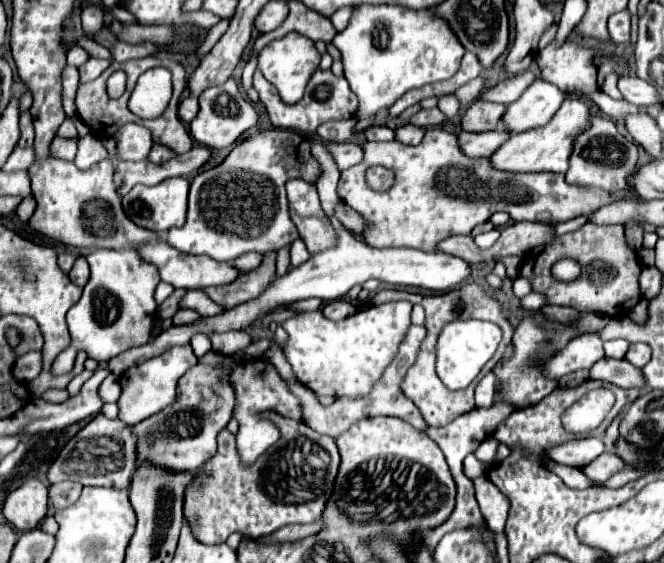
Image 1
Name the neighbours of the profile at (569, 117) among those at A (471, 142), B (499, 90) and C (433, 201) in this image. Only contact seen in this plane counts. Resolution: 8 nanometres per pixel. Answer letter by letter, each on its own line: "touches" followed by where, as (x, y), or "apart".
A: touches (500, 146)
B: apart
C: touches (523, 172)

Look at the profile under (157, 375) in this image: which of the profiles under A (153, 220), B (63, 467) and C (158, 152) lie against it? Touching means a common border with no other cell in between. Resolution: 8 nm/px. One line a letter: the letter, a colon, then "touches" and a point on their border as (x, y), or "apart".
A: apart
B: touches (124, 422)
C: apart

